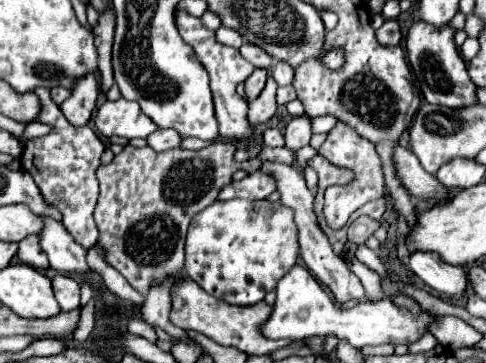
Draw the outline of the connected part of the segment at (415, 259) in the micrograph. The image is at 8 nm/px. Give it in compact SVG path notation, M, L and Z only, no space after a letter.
M411 252L409 270L429 288L445 296L463 296L467 288L467 274L459 266L451 266L435 252Z

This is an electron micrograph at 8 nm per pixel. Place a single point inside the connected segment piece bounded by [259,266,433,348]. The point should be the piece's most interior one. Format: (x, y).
(302, 310)

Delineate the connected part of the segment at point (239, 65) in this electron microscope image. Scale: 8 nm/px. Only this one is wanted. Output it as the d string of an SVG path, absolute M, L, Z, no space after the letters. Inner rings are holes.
M177 12L175 14L175 22L177 22L177 28L179 28L179 34L181 38L193 46L195 54L199 56L201 64L207 68L209 76L211 76L211 90L213 90L213 100L215 100L215 116L217 116L217 122L219 122L219 136L221 138L233 138L233 140L243 140L243 142L251 142L255 138L253 134L253 128L251 128L251 122L247 120L247 100L243 100L241 96L237 96L235 92L235 86L239 82L243 82L251 70L255 70L253 64L249 64L241 54L239 50L231 48L231 46L223 46L215 40L215 32L203 28L201 20L199 18L193 18L185 12Z

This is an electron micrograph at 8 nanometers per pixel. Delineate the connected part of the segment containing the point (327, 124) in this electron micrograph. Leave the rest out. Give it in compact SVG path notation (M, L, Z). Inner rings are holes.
M323 116L323 118L313 118L311 120L311 130L313 130L313 134L321 134L321 132L329 132L333 126L335 126L335 118L333 116Z

